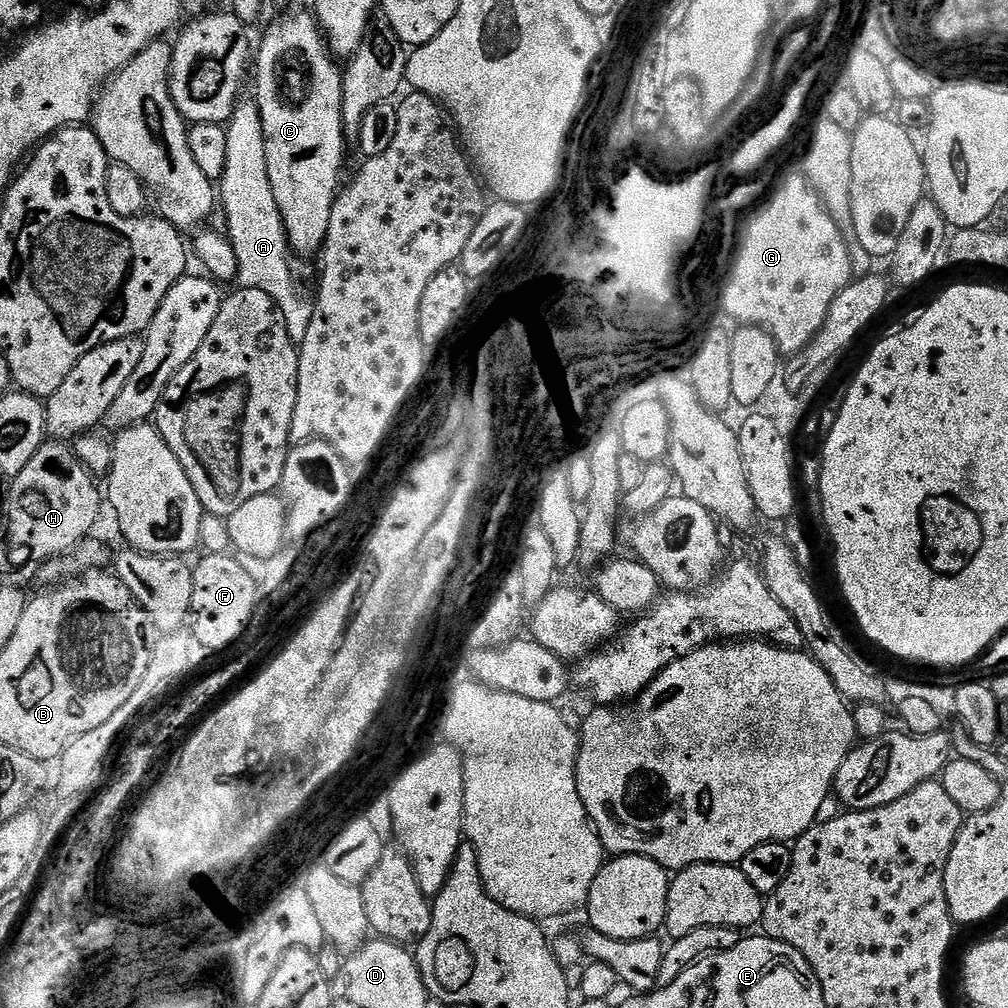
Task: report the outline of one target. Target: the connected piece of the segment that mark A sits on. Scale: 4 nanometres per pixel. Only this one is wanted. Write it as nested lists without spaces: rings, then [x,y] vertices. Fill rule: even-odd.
[[[237,99],[236,109],[226,122],[226,168],[218,181],[218,204],[224,208],[224,224],[228,241],[234,246],[238,260],[235,283],[240,288],[253,288],[270,294],[286,318],[286,330],[298,346],[310,327],[313,301],[300,293],[296,272],[292,269],[294,253],[288,246],[288,235],[270,190],[270,174],[266,170],[264,131],[255,99]]]

